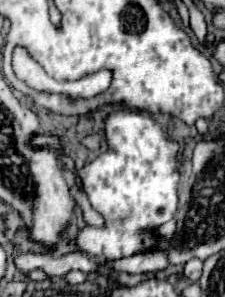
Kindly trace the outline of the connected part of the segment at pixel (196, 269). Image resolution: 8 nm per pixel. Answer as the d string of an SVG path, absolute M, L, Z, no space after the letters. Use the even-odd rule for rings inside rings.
M190 259L184 265L184 277L190 279L190 281L198 281L200 275L202 275L202 261L200 259Z

